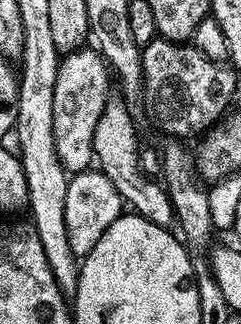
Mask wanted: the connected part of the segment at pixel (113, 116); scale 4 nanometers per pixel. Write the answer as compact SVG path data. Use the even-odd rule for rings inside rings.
M111 95L108 97L107 105L96 125L93 160L97 168L104 175L108 175L108 179L112 179L116 191L120 191L123 202L129 208L131 205L134 208L131 210L137 216L156 223L156 227L161 229L173 230L176 218L165 188L159 182L157 185L152 178L138 173L138 129L134 126L134 117L130 114L129 108L131 109L131 106L125 96Z

